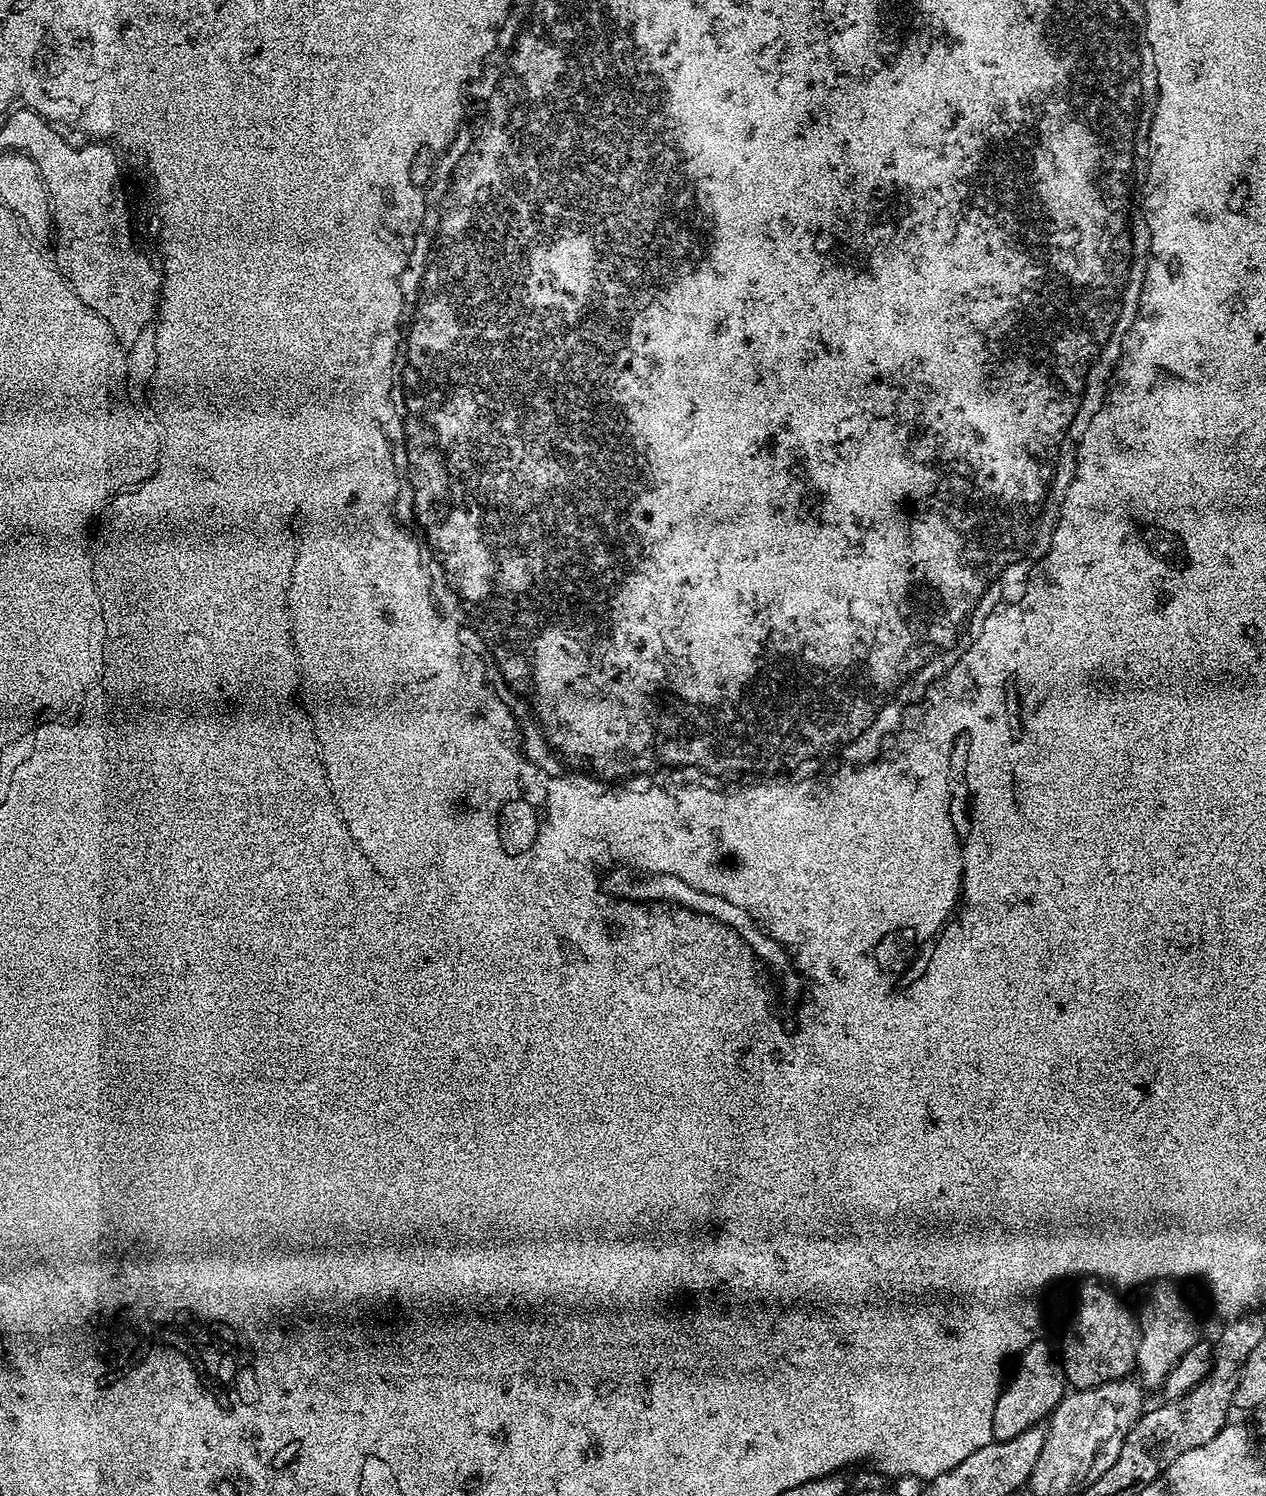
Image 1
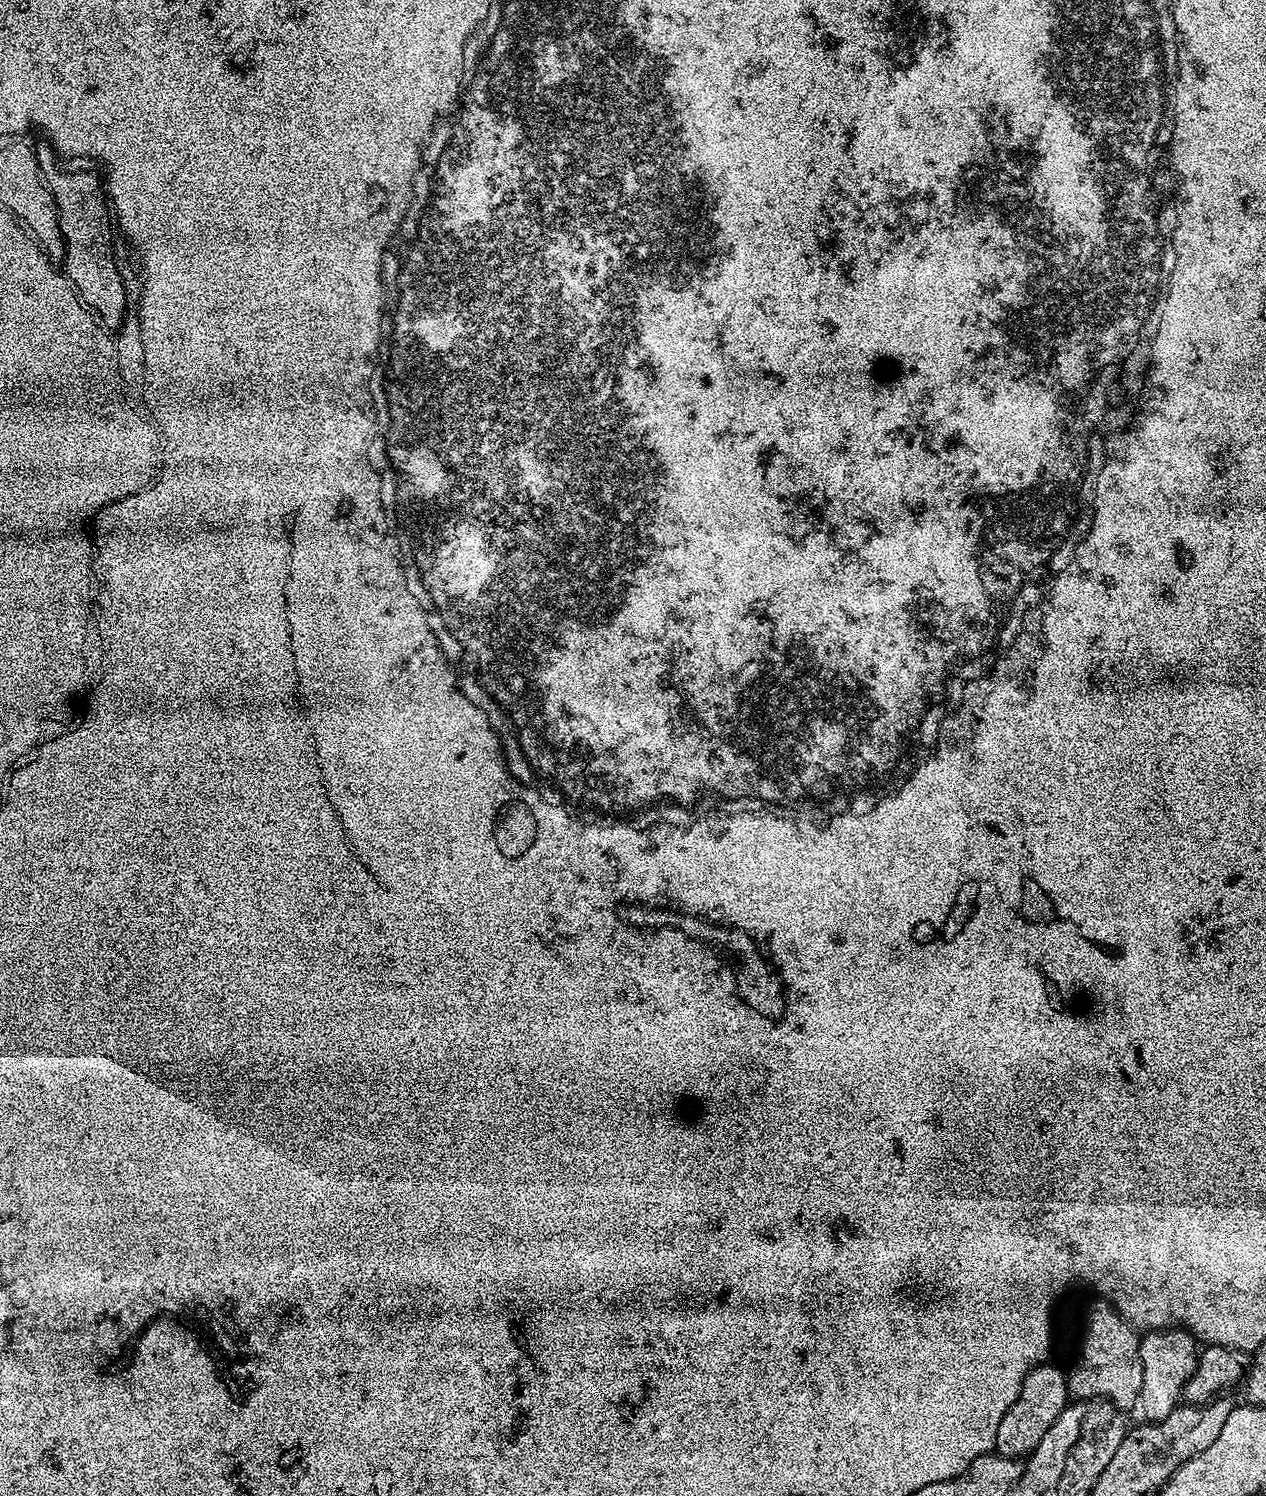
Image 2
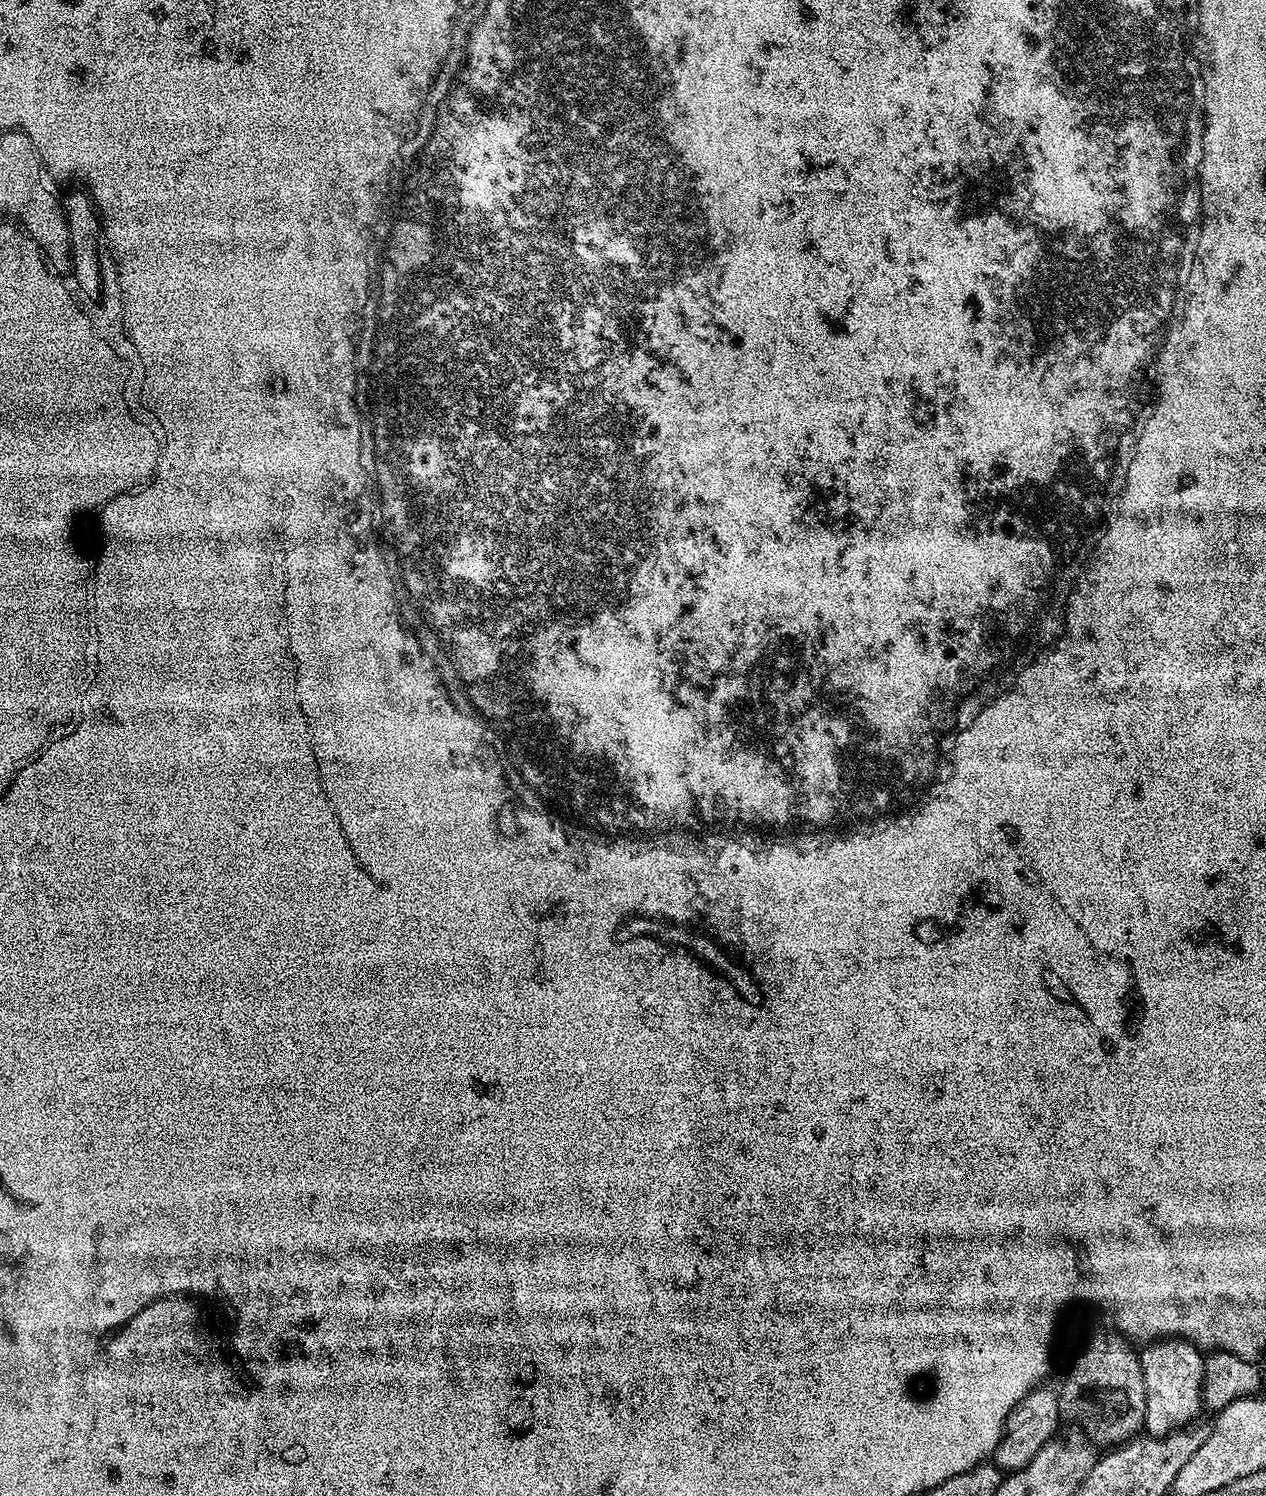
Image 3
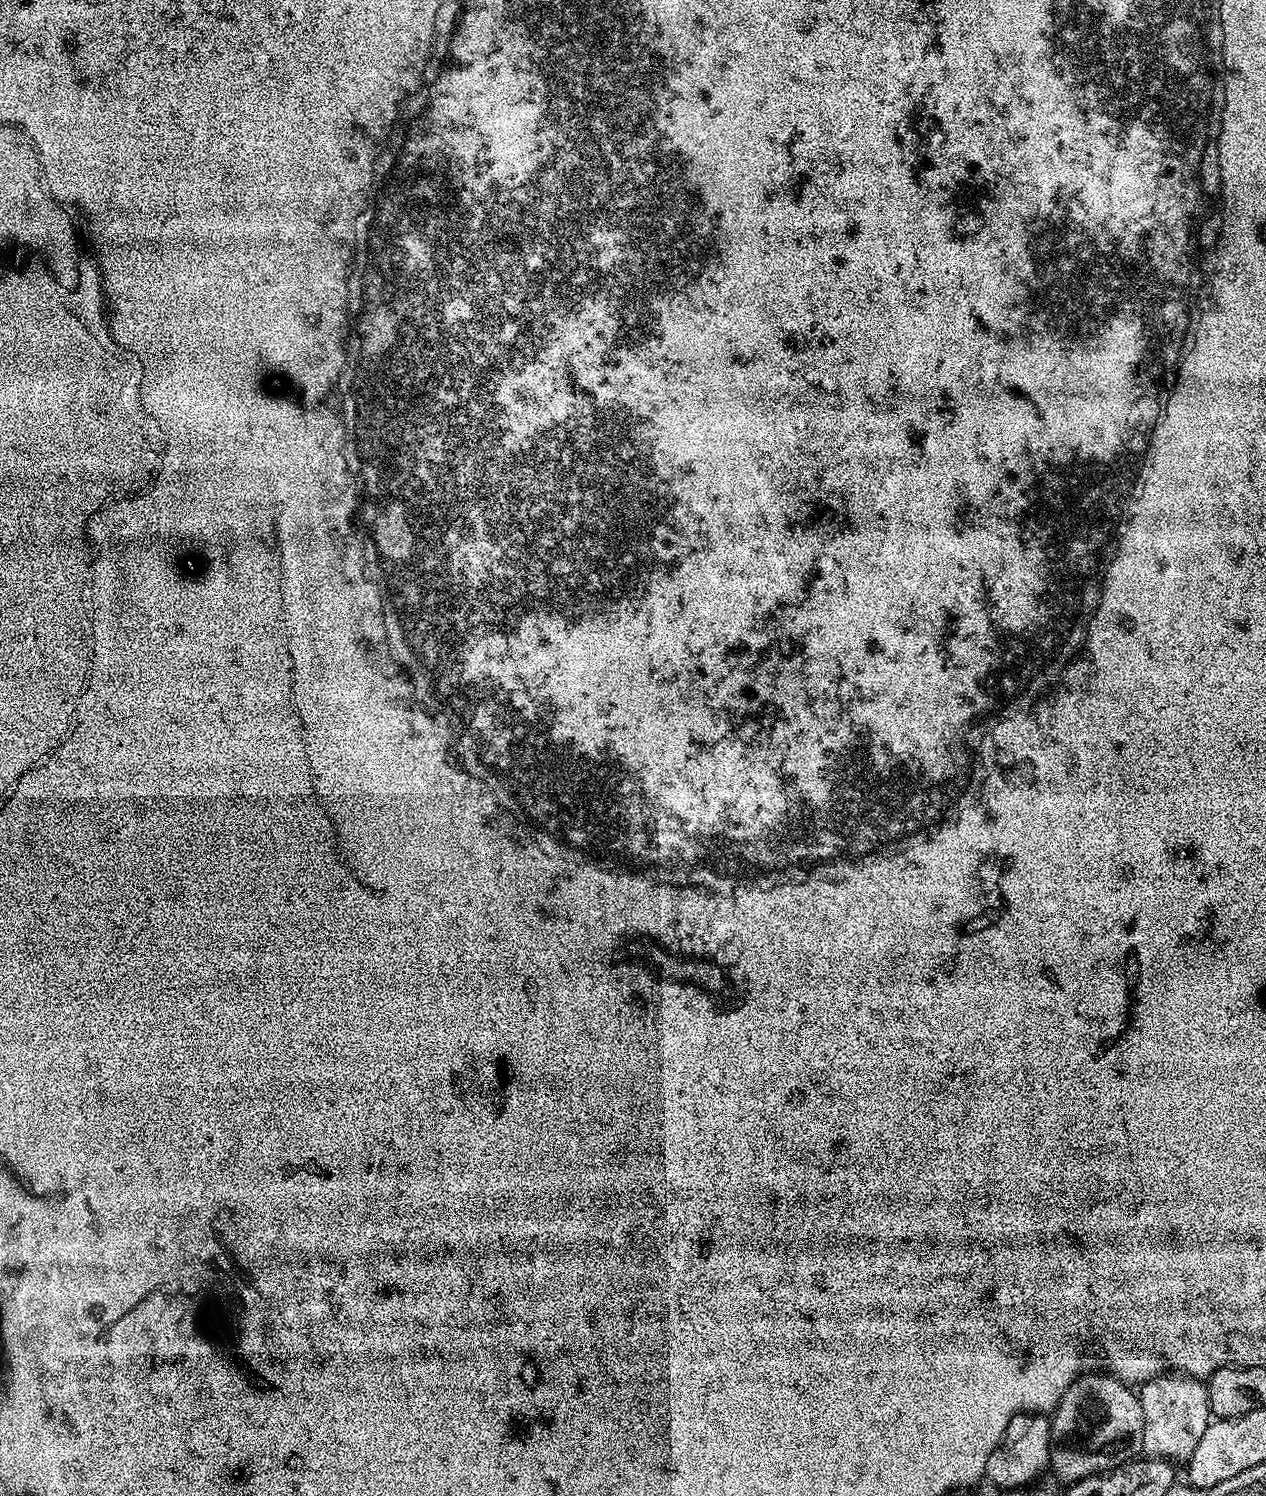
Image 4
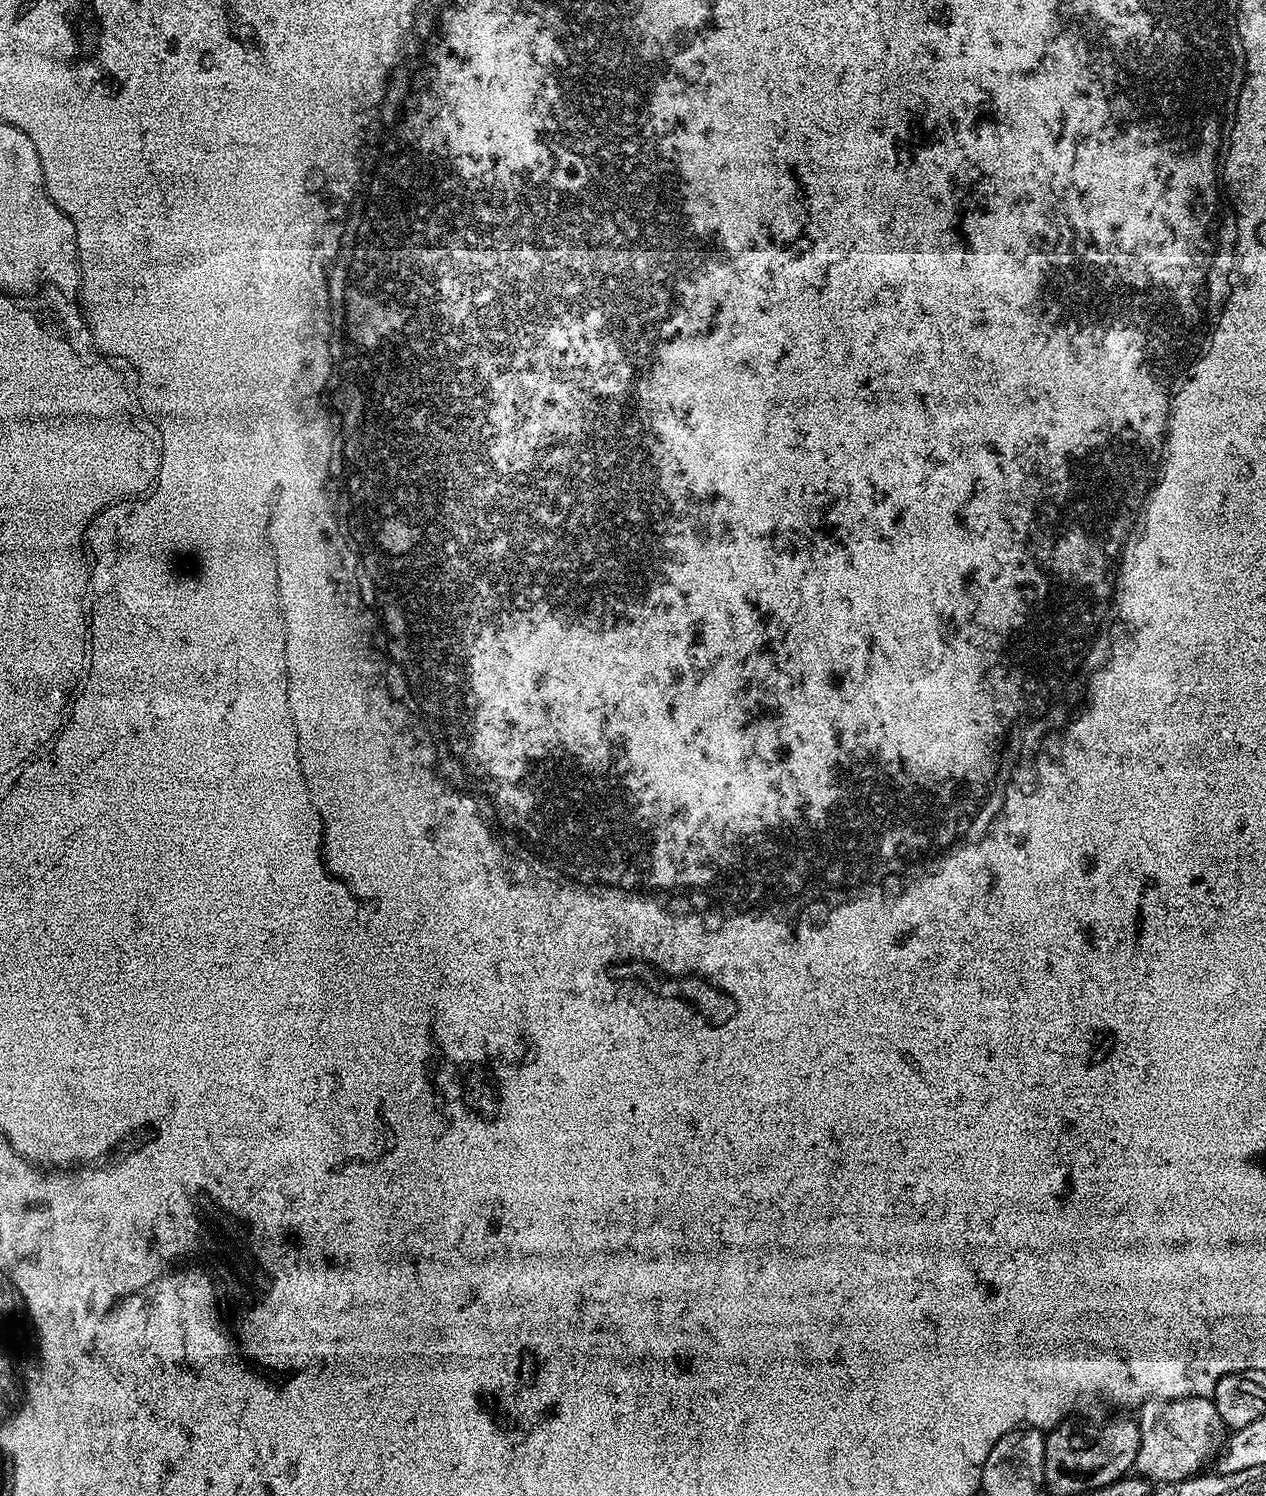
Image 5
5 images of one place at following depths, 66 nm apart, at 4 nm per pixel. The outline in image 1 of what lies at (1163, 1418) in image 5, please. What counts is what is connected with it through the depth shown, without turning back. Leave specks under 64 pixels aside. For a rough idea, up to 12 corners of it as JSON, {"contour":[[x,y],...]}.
{"contour":[[1172,1282],[1138,1308],[1138,1380],[1159,1389],[1198,1339]]}

